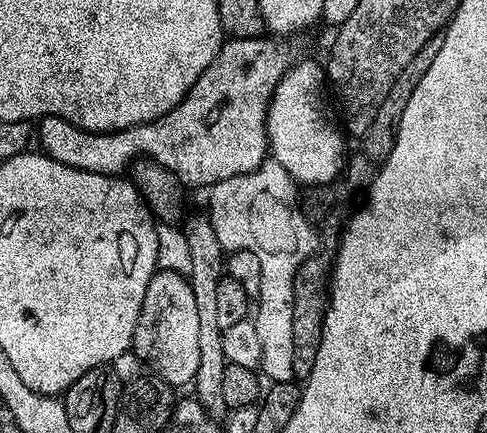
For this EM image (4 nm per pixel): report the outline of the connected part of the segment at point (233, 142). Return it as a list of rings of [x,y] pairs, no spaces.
[[[265,36],[243,38],[242,40],[226,39],[221,45],[219,54],[203,74],[191,86],[188,97],[175,106],[163,118],[152,120],[139,126],[124,128],[121,132],[88,132],[58,116],[42,116],[35,128],[35,140],[39,142],[40,151],[63,166],[87,170],[104,176],[119,176],[138,158],[148,158],[167,166],[171,174],[180,178],[182,184],[202,190],[227,178],[247,174],[261,165],[262,159],[270,155],[269,135],[265,119],[271,102],[283,74],[291,67],[288,43],[280,39],[269,40]]]

